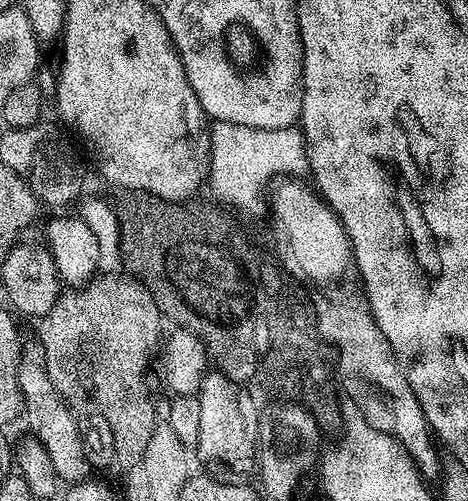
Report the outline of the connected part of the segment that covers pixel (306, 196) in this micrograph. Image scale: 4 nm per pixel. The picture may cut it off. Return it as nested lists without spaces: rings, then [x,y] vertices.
[[[279,179],[274,182],[270,190],[271,221],[275,224],[275,249],[279,252],[278,264],[292,278],[305,283],[306,288],[313,294],[319,333],[328,345],[337,350],[337,381],[345,397],[347,392],[346,400],[348,402],[351,400],[359,408],[358,416],[362,420],[369,422],[377,431],[397,439],[397,443],[401,443],[403,450],[411,456],[416,468],[419,469],[421,478],[429,479],[435,476],[438,478],[441,473],[441,460],[439,461],[440,450],[437,448],[436,438],[421,411],[421,403],[417,403],[417,395],[413,395],[413,387],[409,387],[409,379],[403,374],[399,360],[393,355],[385,335],[377,327],[375,316],[371,314],[367,293],[363,289],[363,279],[359,275],[355,253],[351,250],[351,241],[347,238],[347,232],[339,222],[338,215],[331,210],[331,206],[308,182],[307,185],[303,179]]]

